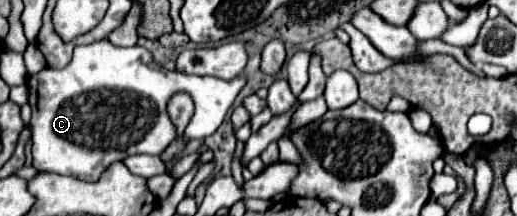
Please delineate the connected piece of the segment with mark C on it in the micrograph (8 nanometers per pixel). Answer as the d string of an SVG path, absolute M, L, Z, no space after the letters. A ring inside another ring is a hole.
M102 39L92 45L78 45L66 67L46 67L30 75L26 85L32 107L32 167L36 171L96 181L110 163L134 153L160 155L178 137L166 109L178 91L188 93L194 101L194 115L186 127L186 137L204 141L222 125L228 109L246 85L246 75L224 81L164 71L144 47L116 47Z

